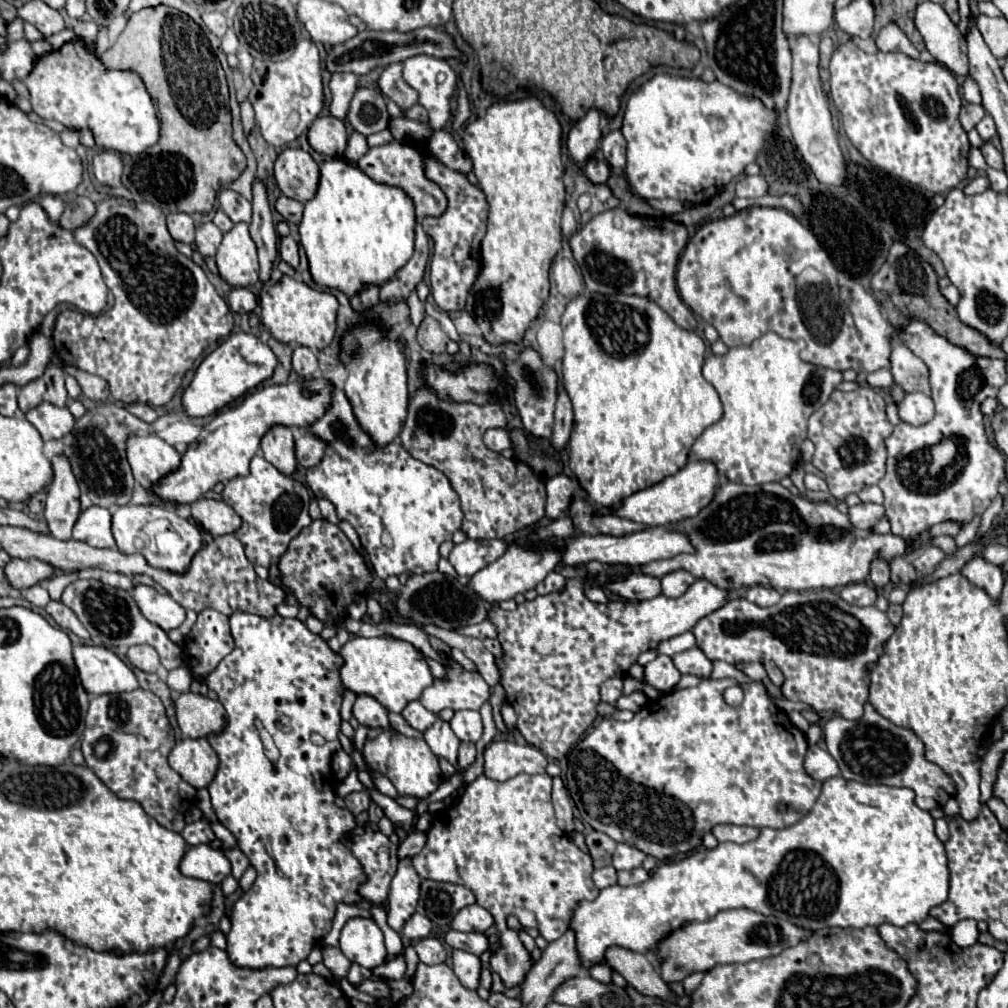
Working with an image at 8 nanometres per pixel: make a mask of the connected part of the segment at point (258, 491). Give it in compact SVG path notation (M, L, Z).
M262 456L252 458L248 476L244 476L244 478L238 476L226 484L222 498L242 518L242 526L236 532L236 536L244 544L248 560L252 564L260 564L264 568L278 564L278 560L280 560L282 552L286 552L290 540L306 524L312 522L308 516L308 504L310 504L308 490L294 478L278 472Z

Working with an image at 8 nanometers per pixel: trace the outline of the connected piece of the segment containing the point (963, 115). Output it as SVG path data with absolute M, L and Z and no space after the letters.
M966 104L962 110L960 110L960 122L964 126L964 130L972 130L972 126L976 126L982 118L984 118L984 106L980 104Z

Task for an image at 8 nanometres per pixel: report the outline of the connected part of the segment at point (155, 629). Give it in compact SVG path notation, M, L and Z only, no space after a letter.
M74 580L62 592L62 602L78 616L78 620L90 632L92 644L96 644L96 646L116 650L116 648L130 648L134 644L150 644L158 652L160 662L166 670L178 668L184 662L182 648L178 644L174 644L160 626L148 622L142 616L132 594L126 590L106 586L98 580Z

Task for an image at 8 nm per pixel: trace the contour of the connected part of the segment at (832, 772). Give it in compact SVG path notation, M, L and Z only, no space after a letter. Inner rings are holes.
M810 746L808 748L804 768L814 780L828 780L828 778L840 774L840 768L834 762L834 758L820 746Z

